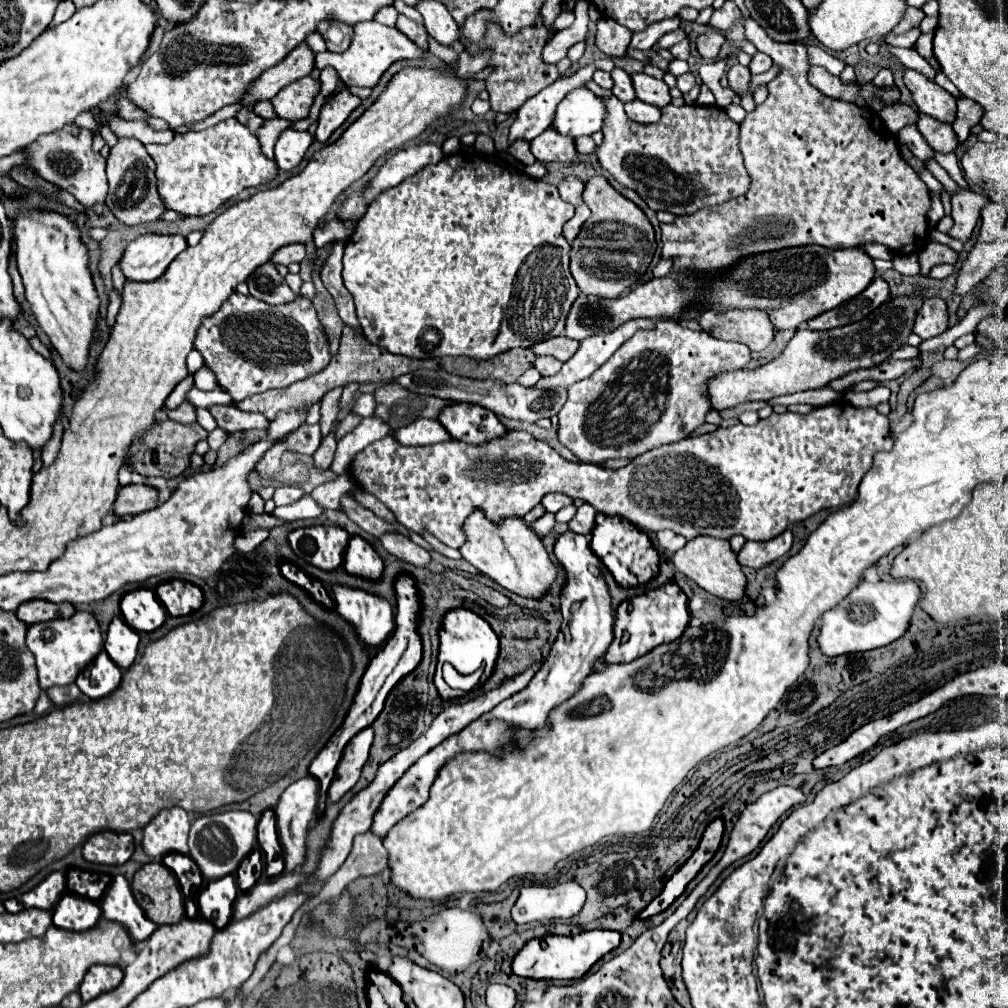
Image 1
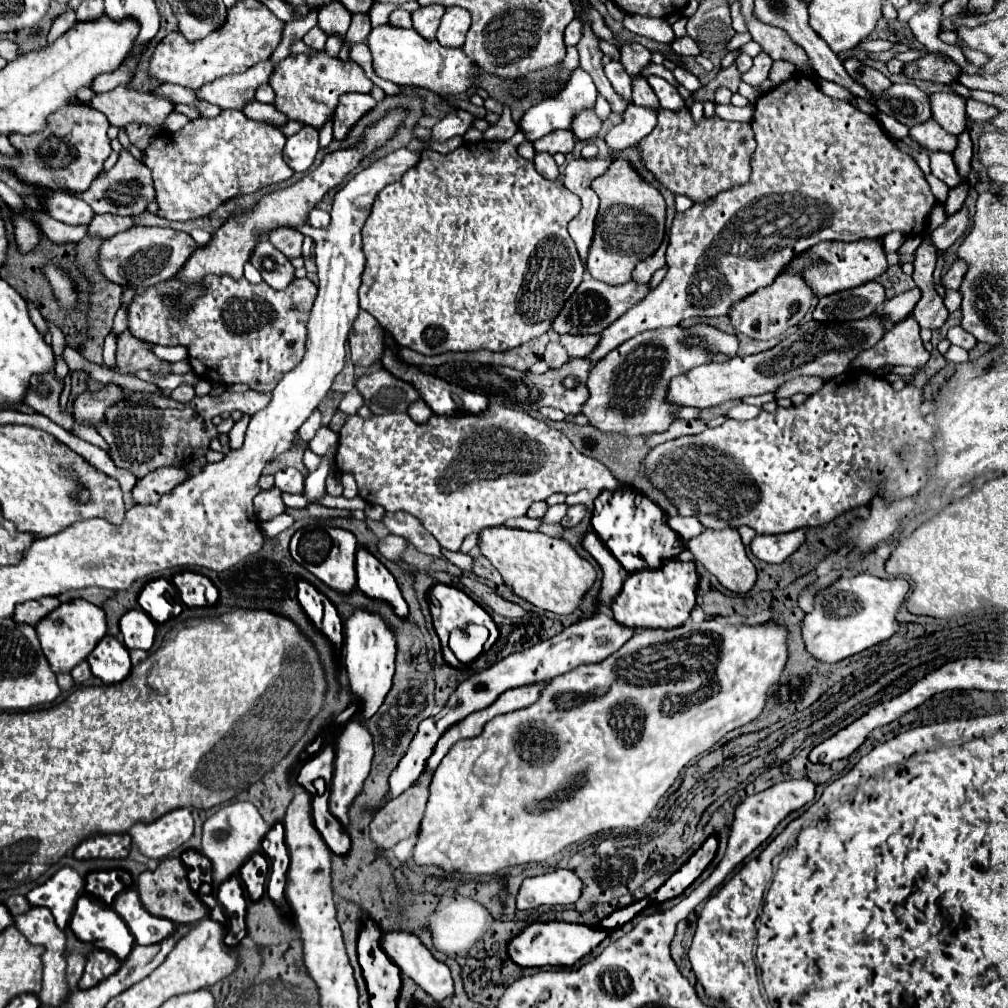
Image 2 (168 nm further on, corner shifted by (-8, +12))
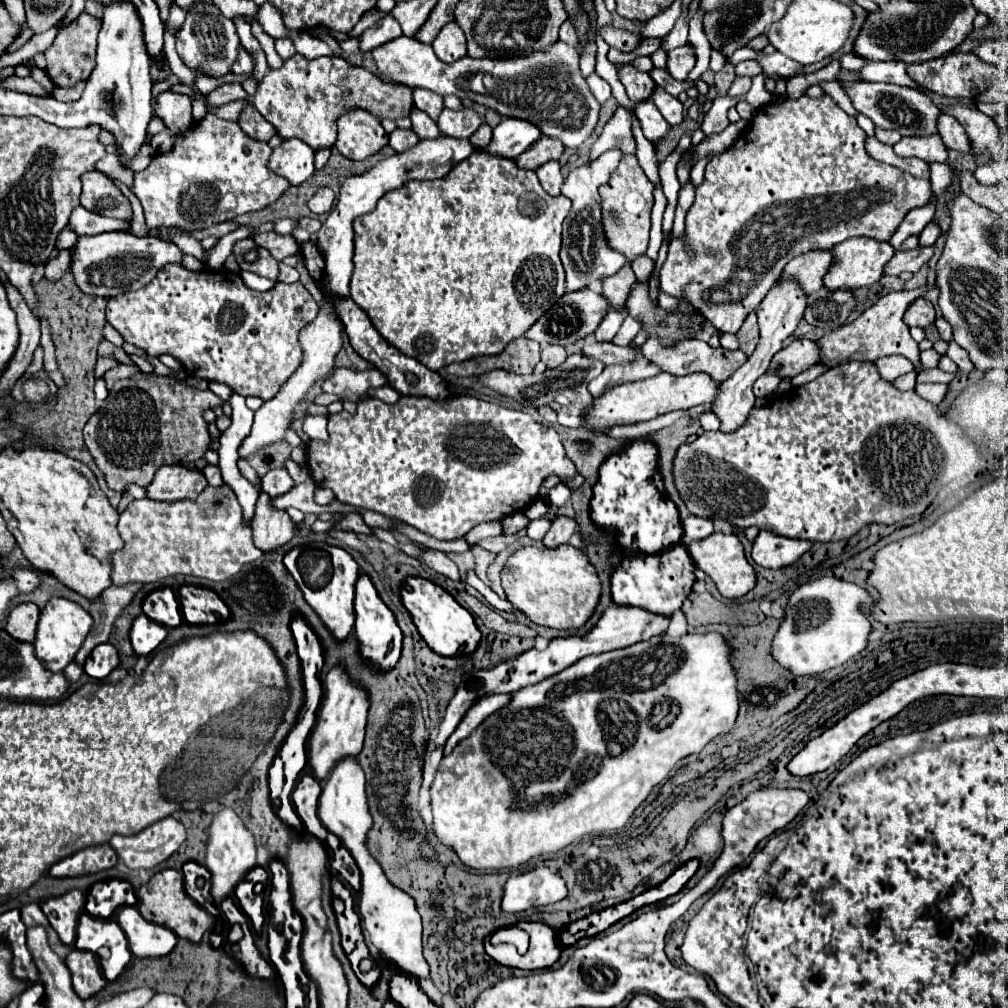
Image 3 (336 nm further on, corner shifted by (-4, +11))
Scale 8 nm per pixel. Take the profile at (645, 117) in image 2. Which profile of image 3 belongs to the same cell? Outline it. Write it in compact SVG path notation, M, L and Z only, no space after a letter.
M618 149L606 151L598 161L574 169L568 175L566 183L562 185L562 195L572 201L572 209L564 219L562 249L560 249L560 259L566 273L566 293L590 287L592 283L598 283L618 273L626 265L626 257L614 251L606 241L602 227L602 199L598 193L598 187L610 179L610 173L616 169L620 157L622 153Z

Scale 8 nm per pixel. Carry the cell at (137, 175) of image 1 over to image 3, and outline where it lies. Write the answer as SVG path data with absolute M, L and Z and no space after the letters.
M90 171L82 177L80 203L84 209L104 217L114 217L114 219L132 217L130 201L104 173L98 173L98 171Z

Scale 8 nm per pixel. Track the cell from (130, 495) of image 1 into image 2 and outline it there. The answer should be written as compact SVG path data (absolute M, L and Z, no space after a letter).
M158 468L136 482L132 498L136 504L158 504L164 494L186 480L186 472L180 468Z

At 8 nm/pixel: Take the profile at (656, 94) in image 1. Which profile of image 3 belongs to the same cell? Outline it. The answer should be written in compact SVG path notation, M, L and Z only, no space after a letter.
M656 87L652 101L654 101L654 105L658 107L658 111L662 113L662 117L664 117L670 125L680 125L680 123L682 123L682 119L684 119L684 107L682 107L682 103L680 103L676 97L672 97L672 95L666 93L664 89Z

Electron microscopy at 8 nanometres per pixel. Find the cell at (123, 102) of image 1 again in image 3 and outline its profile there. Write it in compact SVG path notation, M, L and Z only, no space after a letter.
M226 83L210 93L212 105L224 105L230 101L250 101L250 95L242 89L240 83Z

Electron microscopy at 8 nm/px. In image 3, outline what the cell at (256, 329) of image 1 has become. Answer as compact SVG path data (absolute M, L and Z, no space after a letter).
M166 265L164 269L158 271L158 275L148 285L144 285L138 291L130 291L130 293L122 293L118 297L110 297L108 299L108 305L106 305L106 319L112 323L112 327L124 337L124 341L128 341L134 347L146 351L150 357L158 357L162 353L168 353L168 355L176 357L190 375L200 377L200 379L206 379L206 381L222 381L222 383L230 385L242 397L254 395L254 397L260 397L264 401L276 397L276 393L280 391L280 387L290 379L290 373L294 373L294 369L298 369L298 365L302 363L302 347L300 347L298 335L300 335L300 331L308 323L314 321L316 315L318 315L318 305L312 299L312 295L304 289L302 283L292 283L292 285L278 283L274 289L264 291L264 293L258 293L258 291L246 287L244 281L242 281L242 277L238 273L232 273L232 271L188 271L182 265Z

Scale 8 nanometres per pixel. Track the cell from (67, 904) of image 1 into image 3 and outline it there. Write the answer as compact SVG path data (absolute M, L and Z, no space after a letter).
M82 915L74 945L76 949L90 951L98 957L102 975L110 983L118 981L132 965L126 935L114 919L98 921L96 917Z

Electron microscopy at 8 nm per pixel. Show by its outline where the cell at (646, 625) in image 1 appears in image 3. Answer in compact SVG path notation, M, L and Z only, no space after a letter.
M676 543L656 555L626 555L612 573L612 601L618 605L634 605L658 615L672 615L690 595L694 581L694 561L684 543Z

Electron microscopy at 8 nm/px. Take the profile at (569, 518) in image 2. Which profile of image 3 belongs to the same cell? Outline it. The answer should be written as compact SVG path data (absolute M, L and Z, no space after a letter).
M556 517L556 519L552 521L550 531L544 535L542 543L544 543L544 547L554 549L554 547L558 547L558 545L568 543L570 537L574 535L574 531L576 531L576 521L574 521L574 519L568 519L568 517Z

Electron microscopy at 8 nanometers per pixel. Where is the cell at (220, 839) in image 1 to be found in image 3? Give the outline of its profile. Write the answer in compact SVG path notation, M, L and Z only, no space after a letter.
M224 809L214 817L204 865L212 875L212 897L218 905L226 897L234 897L236 885L242 881L242 877L246 877L250 869L256 867L254 837L250 837L250 831L242 825L242 821L238 821L238 815L232 809Z

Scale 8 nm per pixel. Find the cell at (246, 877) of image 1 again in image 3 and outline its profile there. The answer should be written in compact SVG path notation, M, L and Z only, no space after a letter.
M262 867L252 869L246 879L236 887L236 901L242 907L242 911L248 915L252 921L252 927L256 935L262 935L262 925L264 925L264 899L262 891L268 881L268 873Z

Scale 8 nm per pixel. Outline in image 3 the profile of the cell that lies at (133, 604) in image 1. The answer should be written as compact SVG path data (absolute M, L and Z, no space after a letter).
M170 587L152 591L144 601L144 613L164 625L164 627L178 627L182 625L182 611L178 603L178 593Z

